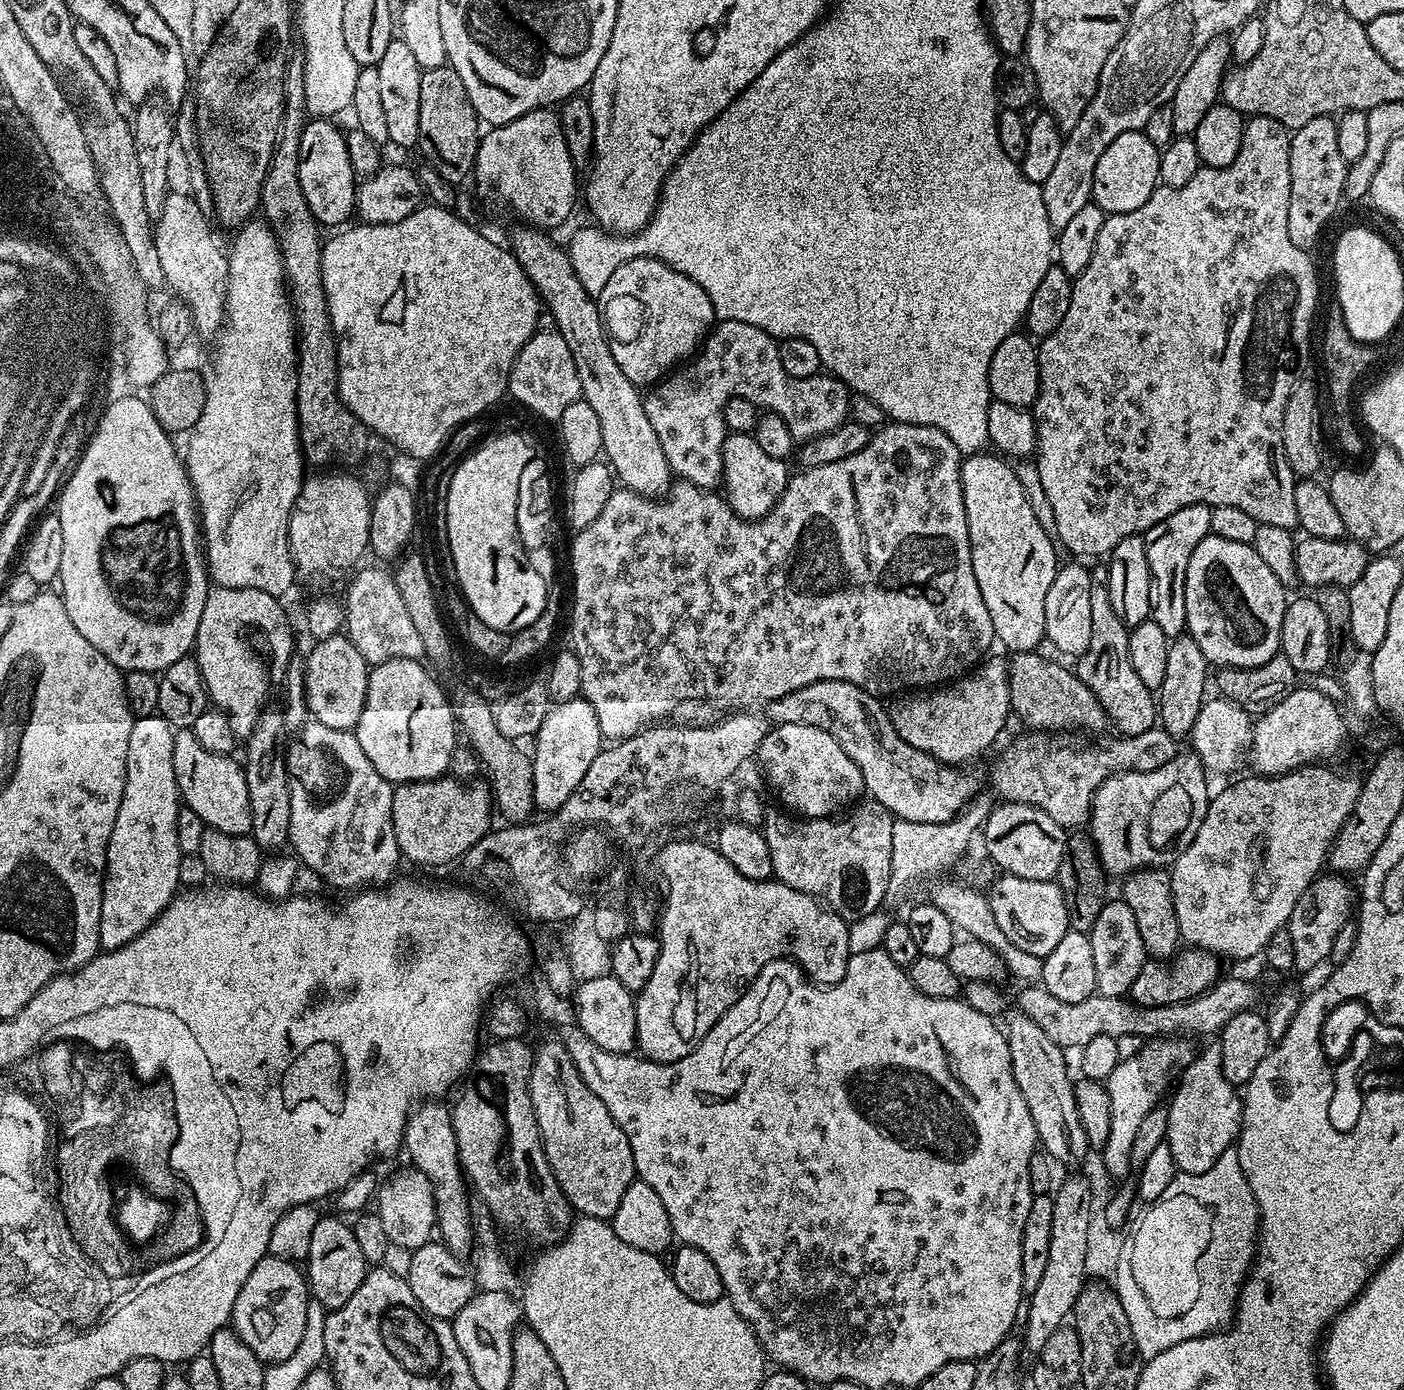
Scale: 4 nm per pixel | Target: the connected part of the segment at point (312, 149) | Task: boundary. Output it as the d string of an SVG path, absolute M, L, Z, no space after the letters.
M312 118L305 123L300 139L298 182L302 186L306 206L310 206L317 224L344 226L353 219L356 210L358 173L352 167L352 159L346 150L345 133L339 132L332 123L328 118Z

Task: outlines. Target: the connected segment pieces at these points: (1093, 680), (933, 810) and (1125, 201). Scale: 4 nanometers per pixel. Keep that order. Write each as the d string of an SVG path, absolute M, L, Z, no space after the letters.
M1100 566L1100 568L1091 569L1091 579L1092 585L1090 586L1090 613L1091 613L1091 635L1090 635L1090 644L1086 648L1085 652L1075 661L1074 671L1082 682L1086 682L1086 686L1090 686L1090 690L1096 696L1098 702L1102 706L1104 713L1108 715L1109 725L1114 729L1117 728L1117 733L1120 736L1137 736L1138 734L1146 734L1146 730L1157 727L1158 724L1158 700L1154 695L1153 689L1146 687L1142 683L1142 678L1138 678L1138 673L1135 672L1133 664L1130 663L1130 650L1128 649L1128 633L1130 631L1129 625L1126 625L1122 622L1122 618L1118 618L1118 614L1114 614L1114 606L1110 606L1110 594L1108 593L1108 569L1107 567Z
M823 680L822 682L810 682L810 686L802 686L802 690L794 690L790 694L786 694L777 700L767 701L763 705L763 715L767 716L773 725L782 724L805 724L806 726L814 726L826 730L838 742L838 746L842 746L842 750L846 750L846 754L858 766L858 770L864 779L864 792L871 799L877 800L882 806L886 806L886 810L892 812L893 817L897 820L905 820L906 822L950 822L966 805L977 795L976 780L970 773L964 772L963 767L953 766L951 764L943 764L942 761L934 759L930 754L926 754L922 750L918 750L914 746L910 746L910 742L906 742L898 734L898 730L894 730L892 718L887 707L883 708L881 701L872 693L862 690L858 686L854 686L850 682L842 682L841 680Z
M1143 130L1118 134L1118 138L1106 146L1102 158L1098 158L1098 166L1094 166L1092 200L1105 214L1138 210L1160 184L1160 153L1161 149L1146 138Z

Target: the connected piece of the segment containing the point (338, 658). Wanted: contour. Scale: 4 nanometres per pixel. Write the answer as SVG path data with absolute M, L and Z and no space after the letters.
M344 634L330 636L325 640L317 640L312 646L313 648L308 652L308 660L303 661L304 697L308 703L309 717L315 723L330 726L334 730L355 729L358 718L362 718L362 706L366 702L368 674L370 671L366 658L362 658L362 654L358 654L358 646L354 646L354 642Z

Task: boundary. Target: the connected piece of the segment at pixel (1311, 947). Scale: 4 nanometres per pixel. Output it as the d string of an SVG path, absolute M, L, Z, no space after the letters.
M1322 874L1303 892L1288 919L1286 930L1294 947L1295 971L1308 972L1326 962L1336 934L1354 914L1354 890L1338 874Z

